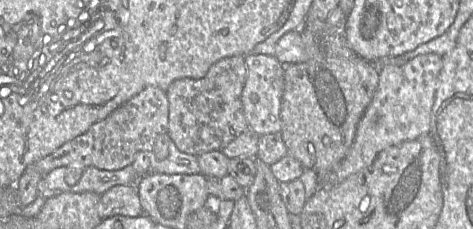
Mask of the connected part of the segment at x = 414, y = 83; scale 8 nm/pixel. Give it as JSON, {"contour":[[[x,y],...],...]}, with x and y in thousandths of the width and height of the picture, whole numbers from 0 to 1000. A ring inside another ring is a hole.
{"contour":[[[920,231],[890,236],[852,279],[810,279],[801,297],[799,376],[786,441],[755,546],[748,620],[702,742],[668,755],[674,821],[710,812],[744,760],[780,729],[801,664],[818,642],[907,585],[911,485],[934,288],[934,245]]]}

